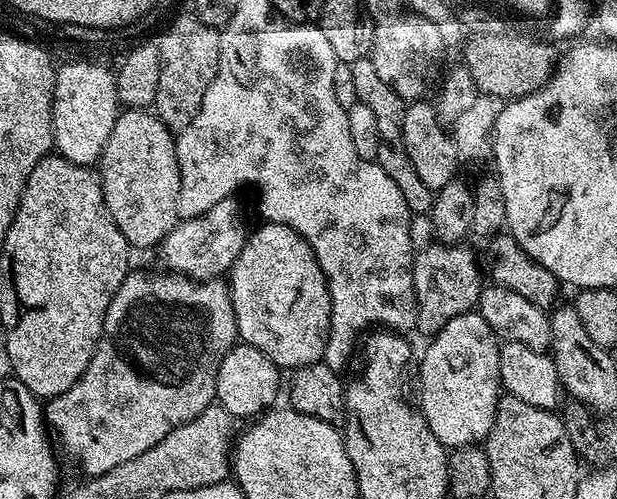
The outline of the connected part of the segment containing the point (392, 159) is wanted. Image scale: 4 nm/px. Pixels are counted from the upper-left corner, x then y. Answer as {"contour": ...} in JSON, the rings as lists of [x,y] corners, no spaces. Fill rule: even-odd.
{"contour":[[[366,57],[355,61],[351,65],[351,74],[355,84],[357,102],[368,105],[375,113],[375,121],[379,124],[379,137],[382,144],[385,144],[379,149],[376,163],[383,169],[383,173],[387,173],[387,177],[391,177],[391,181],[395,181],[399,193],[403,193],[403,201],[407,201],[407,209],[413,215],[429,215],[435,193],[431,189],[427,189],[427,185],[423,185],[419,173],[415,173],[415,165],[411,165],[411,157],[407,157],[404,147],[397,145],[401,141],[406,100],[401,99],[399,93],[395,93],[395,89],[391,89],[391,85],[387,85],[379,78],[379,72],[376,71],[372,58]],[[389,143],[394,143],[394,147],[389,147]]]}

